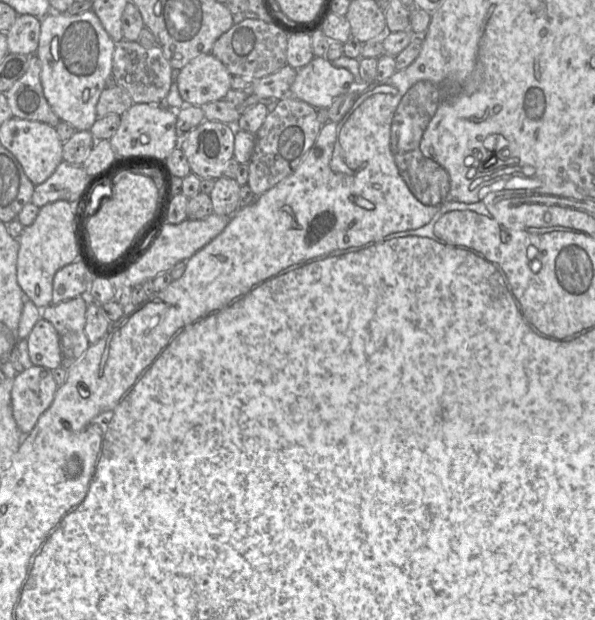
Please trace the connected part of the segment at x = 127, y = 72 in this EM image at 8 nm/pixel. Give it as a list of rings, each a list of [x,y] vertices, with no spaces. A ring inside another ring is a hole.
[[[121,40],[116,43],[112,61],[112,76],[117,86],[125,89],[133,103],[162,104],[172,84],[173,68],[157,45],[144,48],[137,41]]]

